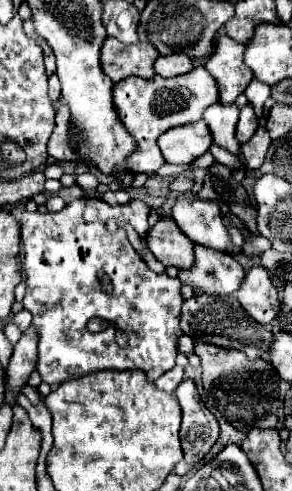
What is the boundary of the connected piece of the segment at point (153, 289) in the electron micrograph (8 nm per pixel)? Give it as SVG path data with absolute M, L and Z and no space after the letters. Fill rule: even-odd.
M80 198L66 204L60 212L24 212L20 218L20 236L24 250L24 270L26 270L26 296L22 300L24 310L32 312L32 324L38 330L38 366L42 380L48 384L60 384L68 378L78 378L98 370L144 370L148 380L154 382L158 376L168 372L176 364L178 336L180 330L180 282L166 274L152 272L142 256L130 246L124 228L116 234L108 234L104 222L108 218L124 220L134 226L140 236L148 232L150 208L132 200L128 206L110 206L98 198ZM90 318L108 320L112 326L102 332L88 332L86 324ZM116 330L126 330L128 344L120 346L116 342Z

